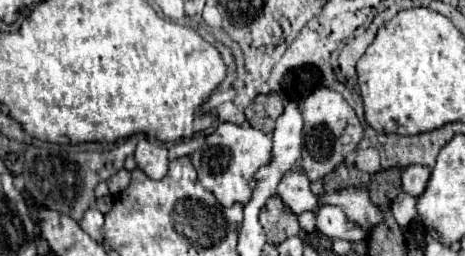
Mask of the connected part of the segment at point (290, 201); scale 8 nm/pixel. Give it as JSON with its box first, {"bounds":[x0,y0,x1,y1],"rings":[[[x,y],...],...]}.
{"bounds":[276,171,316,215],"rings":[[[302,171],[284,175],[276,193],[294,215],[316,209],[316,197],[310,191],[310,181]]]}

